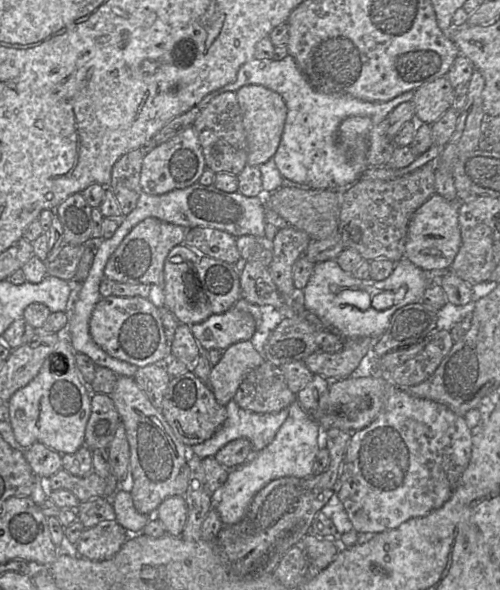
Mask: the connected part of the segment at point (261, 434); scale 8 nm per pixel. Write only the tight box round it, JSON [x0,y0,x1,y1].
[188,399,289,459]

